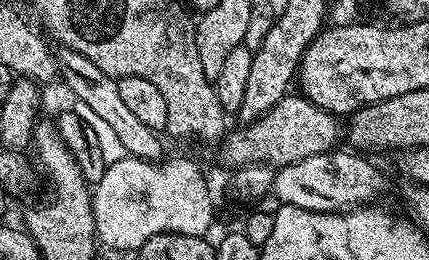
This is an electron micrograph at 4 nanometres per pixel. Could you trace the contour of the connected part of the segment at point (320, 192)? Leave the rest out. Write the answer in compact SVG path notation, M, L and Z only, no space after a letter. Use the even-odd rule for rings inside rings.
M338 147L323 155L311 155L311 159L299 159L299 163L280 166L273 175L272 196L278 197L281 205L294 205L300 209L320 213L340 213L368 206L370 203L376 202L373 200L384 191L385 181L381 178L380 171L365 157L368 156Z

